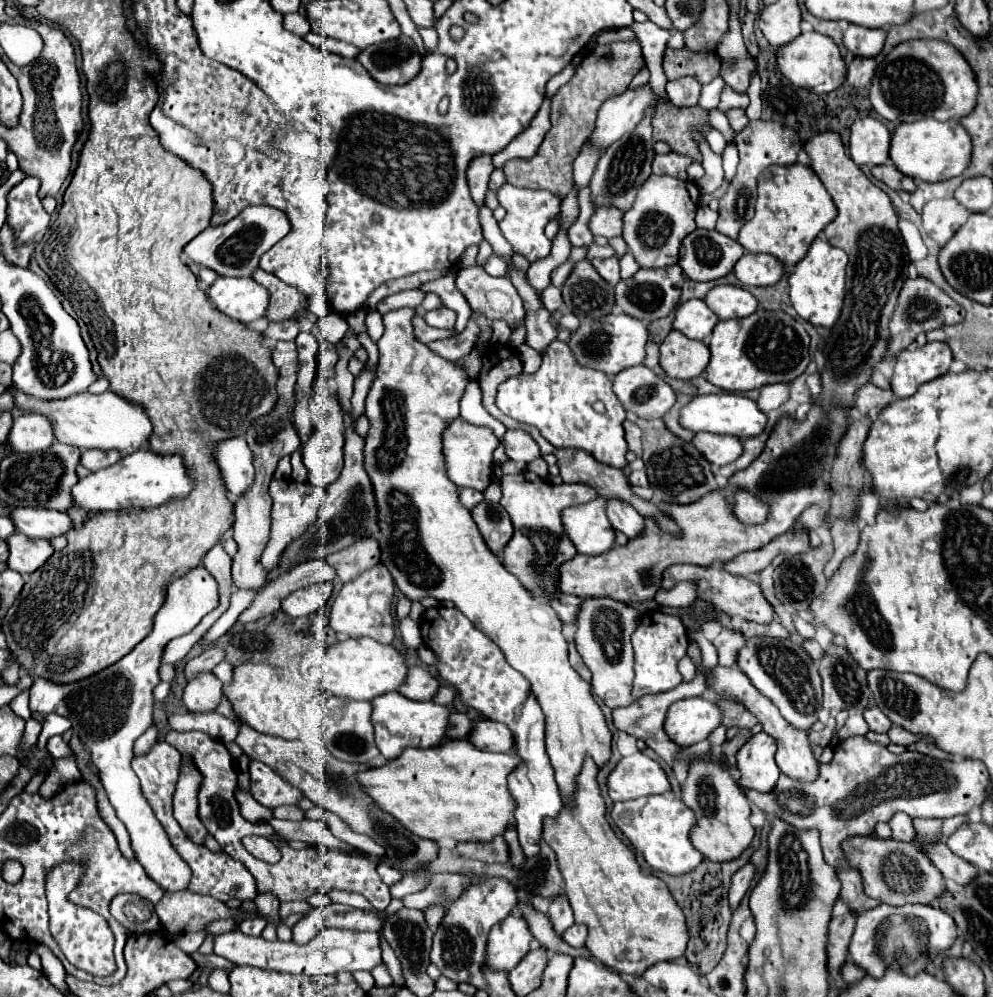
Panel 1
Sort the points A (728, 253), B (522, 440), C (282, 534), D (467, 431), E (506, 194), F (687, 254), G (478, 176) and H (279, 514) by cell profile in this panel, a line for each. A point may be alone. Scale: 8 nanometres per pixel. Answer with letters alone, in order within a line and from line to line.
A F
B
C H
D
E
G

